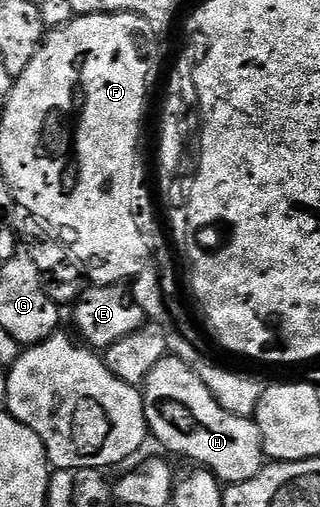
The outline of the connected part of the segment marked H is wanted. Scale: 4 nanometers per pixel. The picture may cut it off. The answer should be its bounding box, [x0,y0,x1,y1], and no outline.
[141,357,265,485]

